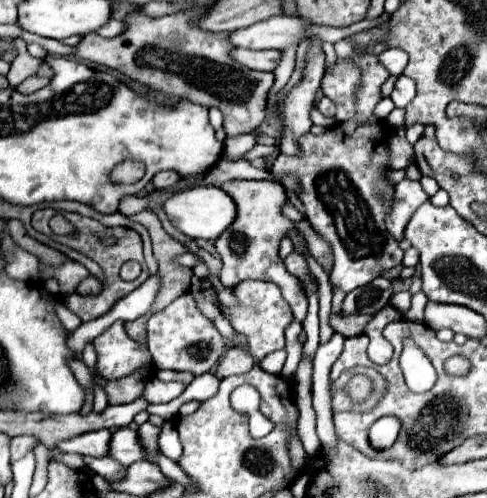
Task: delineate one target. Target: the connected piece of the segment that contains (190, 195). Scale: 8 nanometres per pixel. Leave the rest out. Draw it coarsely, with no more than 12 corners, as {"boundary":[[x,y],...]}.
{"boundary":[[217,186],[173,194],[165,212],[189,238],[215,240],[237,206]]}

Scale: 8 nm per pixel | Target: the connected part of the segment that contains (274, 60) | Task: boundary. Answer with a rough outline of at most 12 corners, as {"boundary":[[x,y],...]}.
{"boundary":[[233,50],[233,58],[251,68],[273,72],[279,50]]}

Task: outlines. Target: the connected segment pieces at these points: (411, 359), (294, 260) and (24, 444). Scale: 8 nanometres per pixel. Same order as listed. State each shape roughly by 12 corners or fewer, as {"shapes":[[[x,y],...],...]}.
{"shapes":[[[413,340],[399,364],[412,392],[434,386],[437,373]],[[293,250],[283,262],[285,268],[313,292],[309,266],[303,254]],[[33,436],[11,438],[11,462],[39,442]]]}

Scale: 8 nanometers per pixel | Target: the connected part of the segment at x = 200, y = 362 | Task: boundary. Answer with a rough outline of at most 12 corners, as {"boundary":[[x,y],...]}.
{"boundary":[[185,294],[147,322],[157,368],[209,372],[225,352]]}

